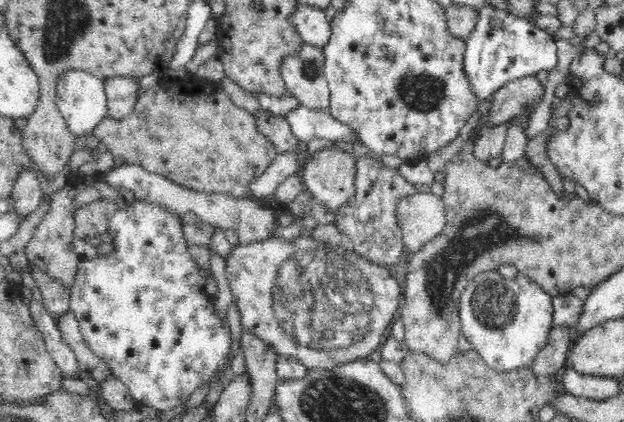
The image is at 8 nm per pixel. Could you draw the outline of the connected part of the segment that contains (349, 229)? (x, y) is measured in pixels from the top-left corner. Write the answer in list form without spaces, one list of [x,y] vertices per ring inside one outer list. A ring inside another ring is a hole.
[[[355,157],[354,196],[336,209],[334,224],[344,239],[342,250],[349,250],[371,264],[388,267],[398,264],[404,254],[404,231],[398,223],[398,203],[405,196],[415,195],[412,182],[405,179],[398,168],[389,168],[376,158]]]

